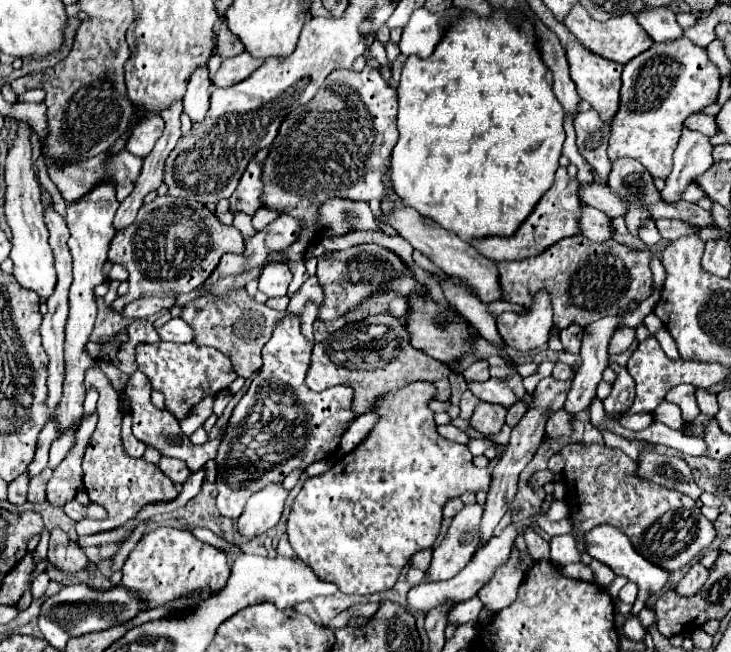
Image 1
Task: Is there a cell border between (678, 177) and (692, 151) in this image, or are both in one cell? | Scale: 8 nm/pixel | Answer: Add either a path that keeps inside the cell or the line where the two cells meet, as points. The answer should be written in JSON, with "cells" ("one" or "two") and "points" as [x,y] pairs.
{"cells":"one","points":[[682,177]]}

